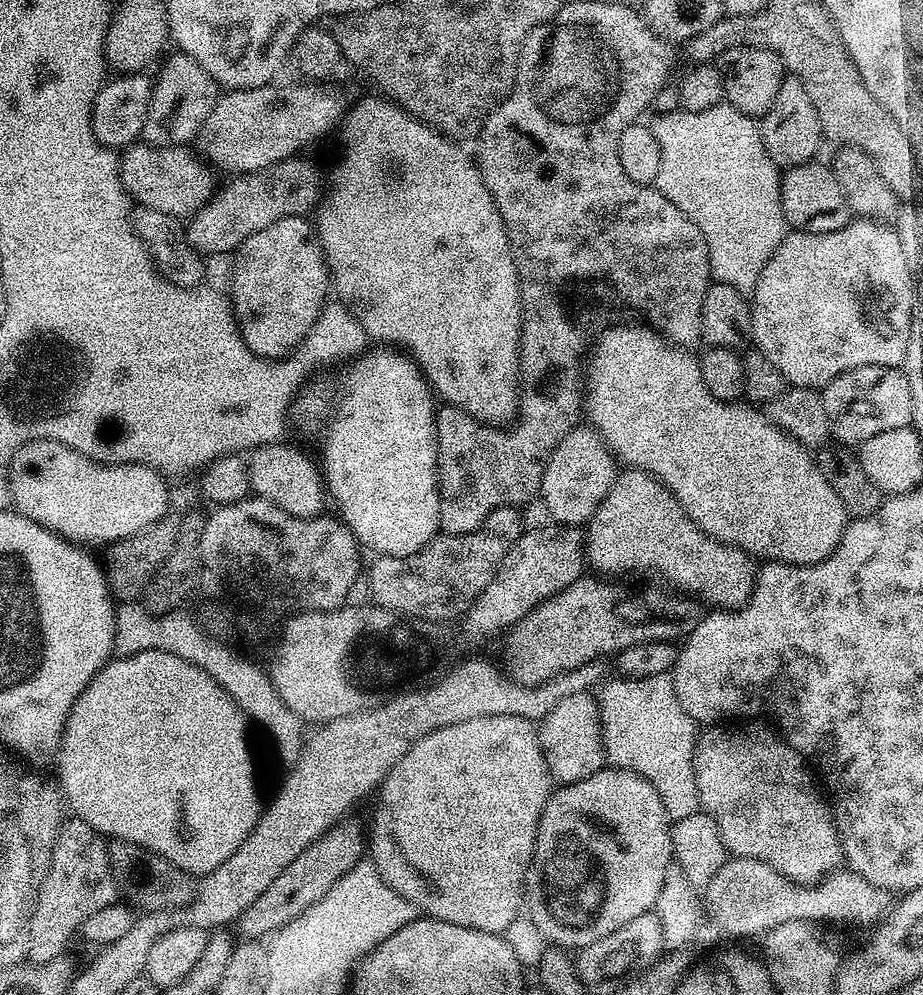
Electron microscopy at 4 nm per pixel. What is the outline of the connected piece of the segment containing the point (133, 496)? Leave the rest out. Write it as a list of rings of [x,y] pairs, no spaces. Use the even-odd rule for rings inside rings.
[[[35,440],[12,455],[8,491],[15,511],[81,546],[123,542],[158,522],[170,508],[169,481],[153,468],[102,464],[57,440]]]

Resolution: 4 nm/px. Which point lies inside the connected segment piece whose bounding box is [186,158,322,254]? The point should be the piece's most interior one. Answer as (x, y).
(253, 200)

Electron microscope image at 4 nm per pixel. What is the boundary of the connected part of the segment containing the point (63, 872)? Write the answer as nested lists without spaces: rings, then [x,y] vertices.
[[[71,818],[72,820],[65,819],[59,830],[56,832],[56,841],[52,847],[52,857],[50,858],[50,866],[48,867],[48,873],[46,878],[42,882],[42,886],[36,889],[36,904],[32,907],[32,913],[28,919],[28,946],[26,949],[26,956],[31,963],[34,964],[45,964],[50,962],[54,958],[65,955],[68,943],[72,940],[72,935],[77,935],[78,929],[83,925],[84,917],[94,914],[94,910],[102,910],[106,906],[117,903],[118,900],[118,889],[116,886],[116,879],[114,874],[110,870],[110,862],[108,861],[108,846],[105,837],[101,836],[99,832],[95,832],[85,820],[79,818]]]

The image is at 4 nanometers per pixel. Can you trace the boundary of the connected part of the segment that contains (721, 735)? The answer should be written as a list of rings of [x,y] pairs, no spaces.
[[[764,722],[741,723],[744,725],[733,732],[724,728],[728,726],[708,726],[697,735],[692,761],[700,808],[714,818],[722,842],[733,857],[745,856],[751,860],[760,860],[795,884],[816,884],[831,872],[837,871],[844,860],[832,809],[804,757],[798,755],[767,723],[760,723]]]

